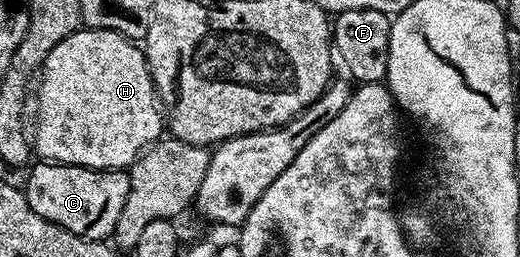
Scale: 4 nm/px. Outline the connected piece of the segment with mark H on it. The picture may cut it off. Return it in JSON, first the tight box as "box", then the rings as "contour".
{"box":[30,27,162,171],"contour":[[[81,27],[70,34],[50,55],[46,55],[34,85],[36,130],[31,130],[30,145],[41,162],[81,165],[87,169],[124,171],[136,162],[149,145],[162,137],[162,109],[144,58],[143,48],[121,33]]]}

